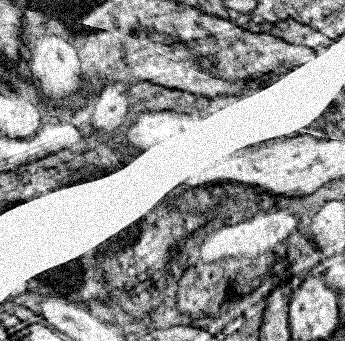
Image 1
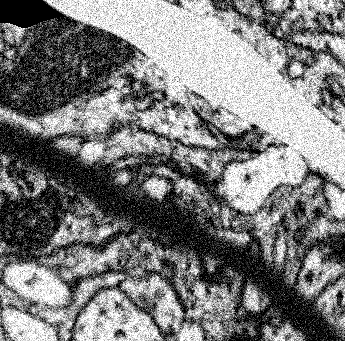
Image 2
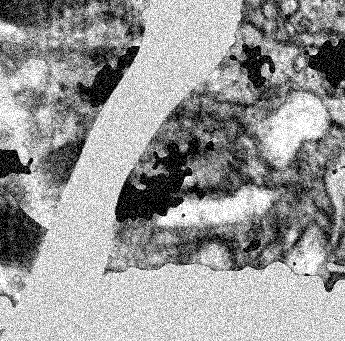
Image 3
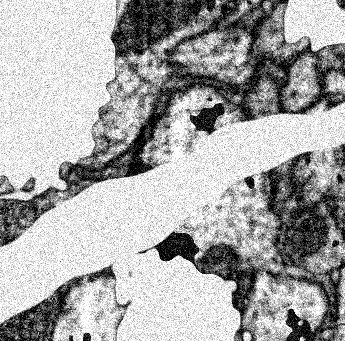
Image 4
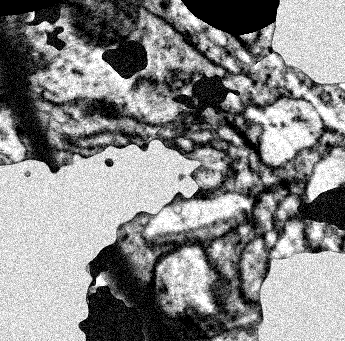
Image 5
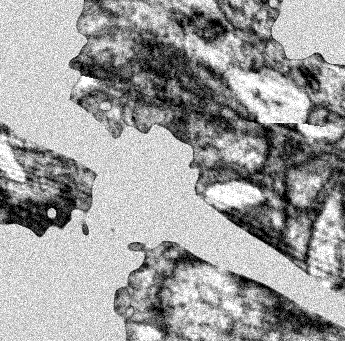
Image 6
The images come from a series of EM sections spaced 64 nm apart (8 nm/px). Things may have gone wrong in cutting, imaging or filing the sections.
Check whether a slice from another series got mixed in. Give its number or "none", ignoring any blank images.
4

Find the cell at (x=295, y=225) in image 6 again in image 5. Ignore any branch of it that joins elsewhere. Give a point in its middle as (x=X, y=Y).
(x=254, y=259)

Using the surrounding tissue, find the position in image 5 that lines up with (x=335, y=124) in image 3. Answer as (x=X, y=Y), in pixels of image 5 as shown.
(x=332, y=131)

